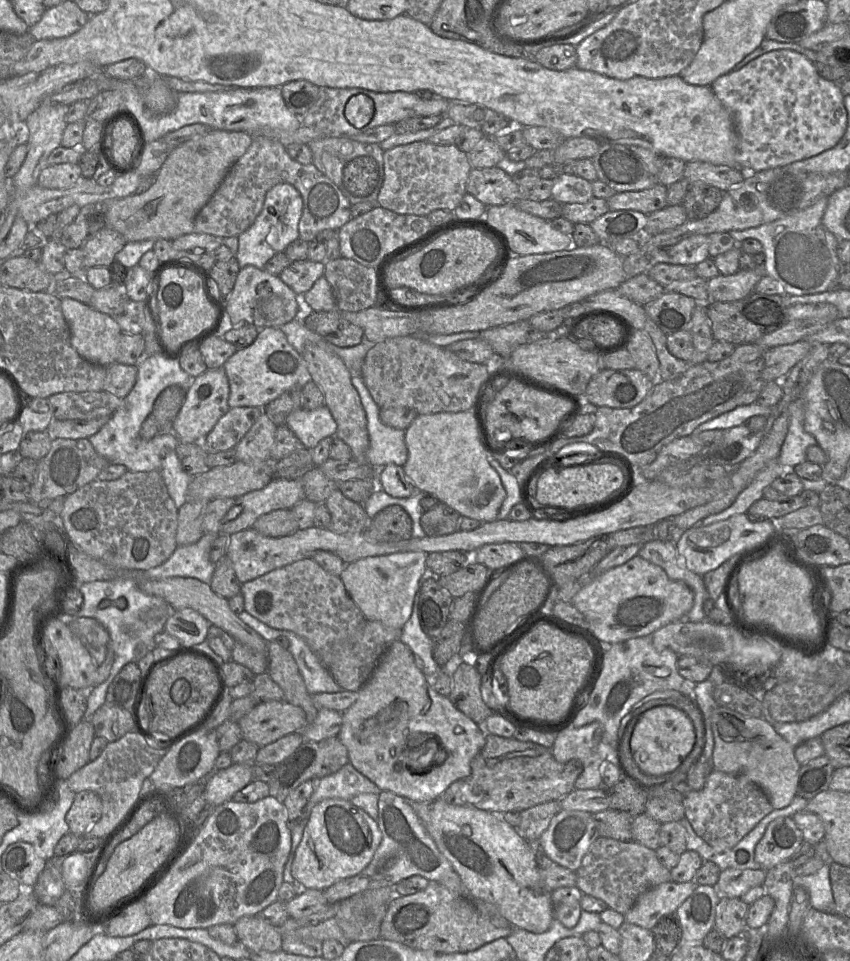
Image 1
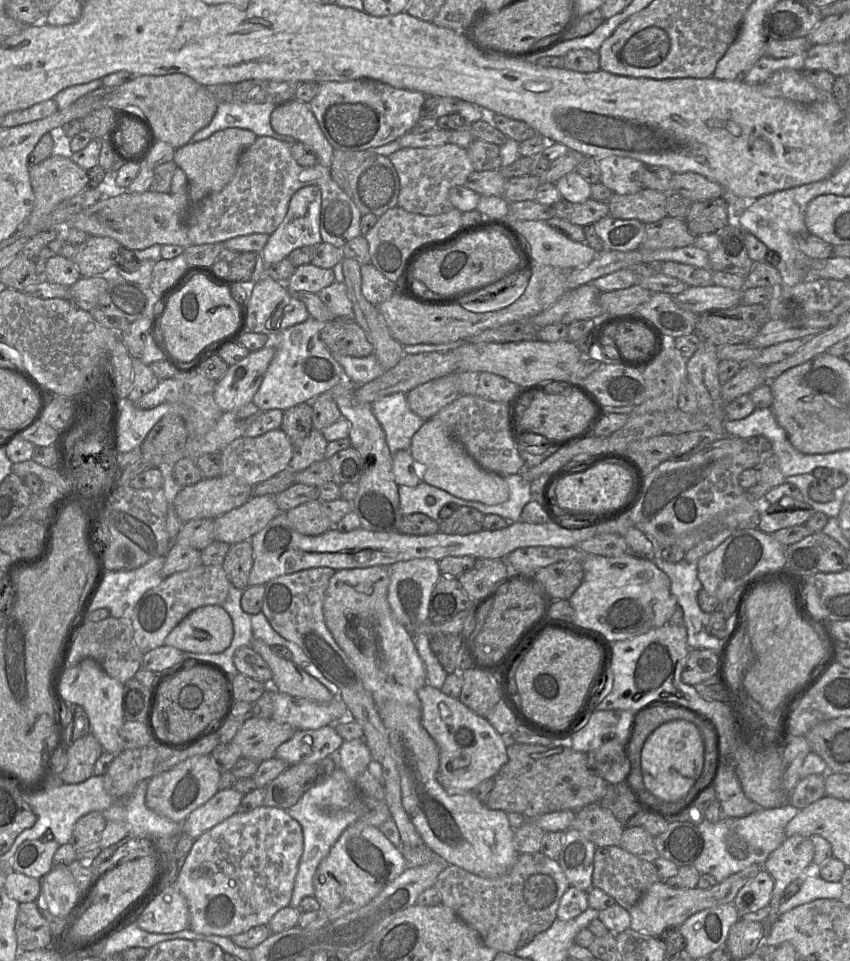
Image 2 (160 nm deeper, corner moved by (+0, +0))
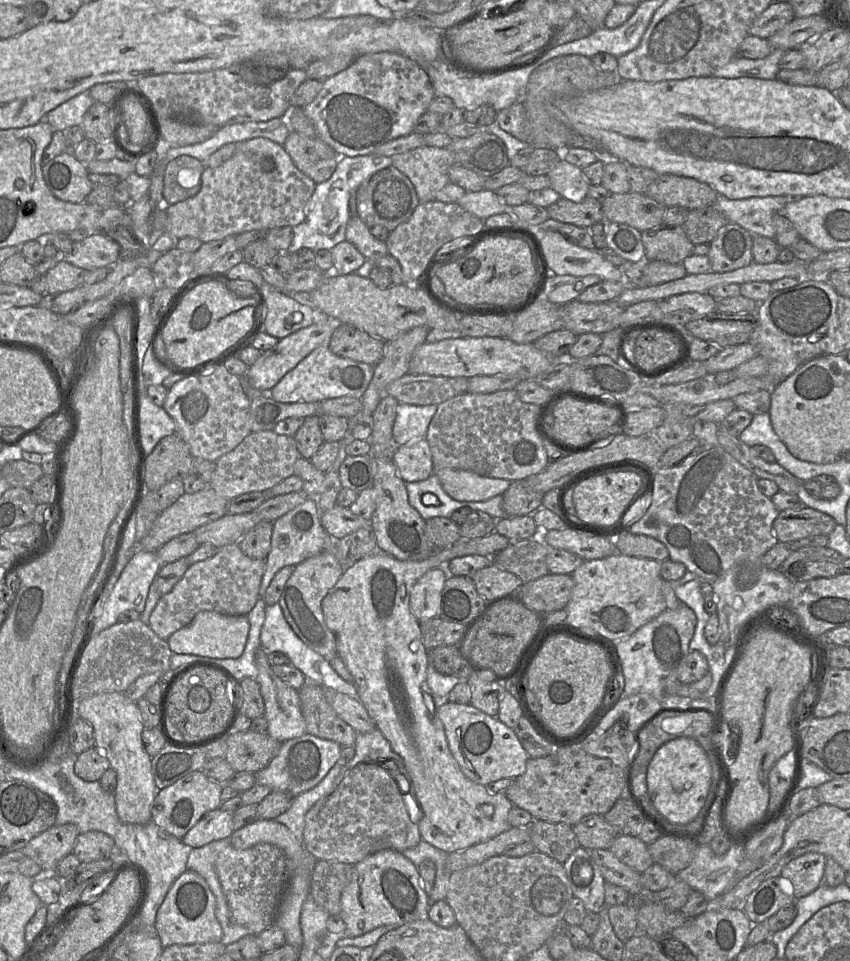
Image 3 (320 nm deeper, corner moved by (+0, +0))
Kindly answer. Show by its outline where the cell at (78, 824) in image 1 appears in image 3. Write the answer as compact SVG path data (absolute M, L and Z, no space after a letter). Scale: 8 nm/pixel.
M88 831L78 835L72 853L81 863L109 859L114 845L113 839L107 834Z

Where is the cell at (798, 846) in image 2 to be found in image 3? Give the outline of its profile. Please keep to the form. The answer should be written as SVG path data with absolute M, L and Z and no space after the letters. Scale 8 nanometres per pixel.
M806 853L791 860L780 877L788 880L795 899L807 896L823 884L826 857L820 853Z

